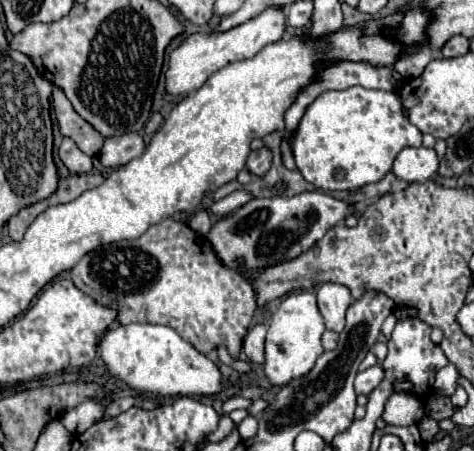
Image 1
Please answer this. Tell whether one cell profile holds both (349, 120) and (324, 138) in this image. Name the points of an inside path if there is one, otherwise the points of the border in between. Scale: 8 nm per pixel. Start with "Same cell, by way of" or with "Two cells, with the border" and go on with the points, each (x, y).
Same cell, by way of (328, 129)

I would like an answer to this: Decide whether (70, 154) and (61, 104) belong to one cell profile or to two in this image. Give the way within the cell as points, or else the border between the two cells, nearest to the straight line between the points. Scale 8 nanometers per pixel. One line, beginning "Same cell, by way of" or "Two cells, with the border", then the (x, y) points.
Two cells, with the border (62, 137), (72, 138), (75, 141), (75, 144), (77, 144), (77, 146), (85, 154), (87, 154), (87, 156), (92, 157)

